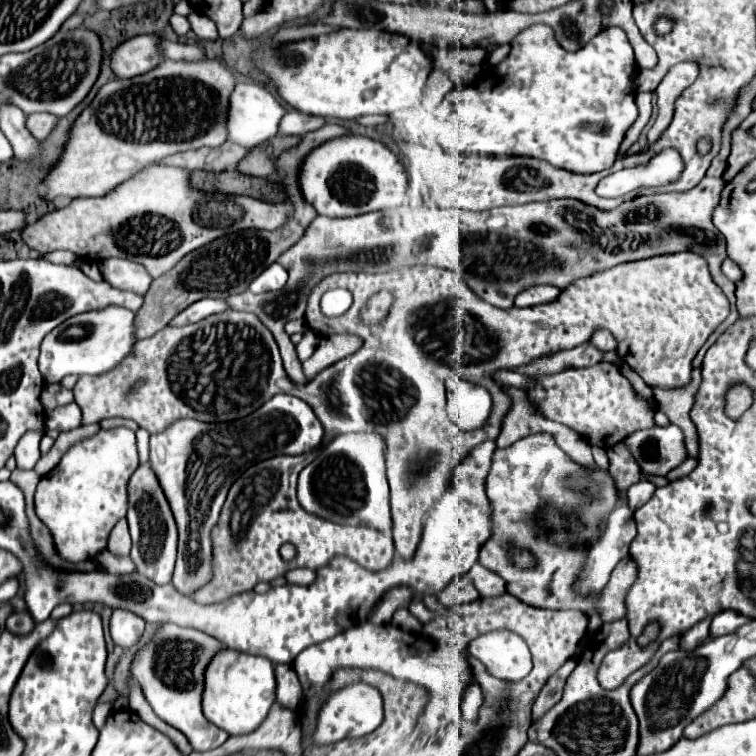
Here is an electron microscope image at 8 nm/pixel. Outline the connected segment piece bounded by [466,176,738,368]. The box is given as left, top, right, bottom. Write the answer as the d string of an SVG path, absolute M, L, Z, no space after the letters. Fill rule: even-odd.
M706 176L688 192L638 196L622 202L614 210L598 210L596 206L574 198L494 208L494 214L490 214L490 226L486 226L490 234L486 234L486 238L474 238L474 242L498 242L498 246L494 246L494 258L490 258L490 270L466 270L466 284L482 300L498 308L510 308L518 292L536 284L552 284L564 290L578 278L592 276L622 262L682 250L698 252L702 258L706 258L714 282L730 300L728 318L712 333L692 361L693 367L699 368L710 346L738 320L734 284L720 270L720 264L726 258L726 244L722 234L712 224L712 210L720 200L722 188L722 178ZM494 220L500 220L500 226L496 226Z

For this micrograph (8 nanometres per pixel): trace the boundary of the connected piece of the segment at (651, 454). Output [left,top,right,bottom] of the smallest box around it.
[624,424,686,476]

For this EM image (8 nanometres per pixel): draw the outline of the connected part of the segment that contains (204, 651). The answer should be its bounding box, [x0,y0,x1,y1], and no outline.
[132,624,230,750]

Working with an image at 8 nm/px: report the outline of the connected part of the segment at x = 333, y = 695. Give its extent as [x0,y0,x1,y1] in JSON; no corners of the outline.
[308,682,384,746]

